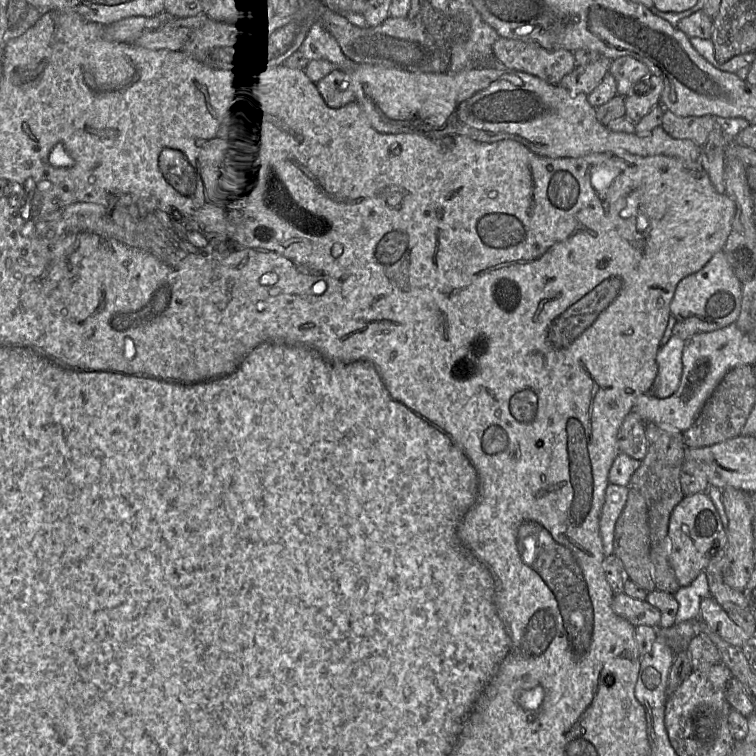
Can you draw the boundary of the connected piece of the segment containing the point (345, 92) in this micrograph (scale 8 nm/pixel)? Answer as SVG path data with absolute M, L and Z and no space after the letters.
M334 68L315 85L324 102L330 108L340 108L355 101L347 73L338 68Z

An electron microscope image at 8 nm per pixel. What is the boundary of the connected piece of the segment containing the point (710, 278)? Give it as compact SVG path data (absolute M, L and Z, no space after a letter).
M721 250L715 253L702 269L677 284L670 311L678 322L691 324L698 332L711 332L736 323L741 310L741 300L742 283Z

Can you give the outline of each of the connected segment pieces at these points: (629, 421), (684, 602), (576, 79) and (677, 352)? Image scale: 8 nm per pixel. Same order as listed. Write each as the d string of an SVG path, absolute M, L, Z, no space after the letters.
M630 412L624 419L618 431L618 447L620 453L642 461L648 451L645 435L646 423L635 412Z
M701 572L690 585L680 587L673 595L678 603L675 624L697 620L702 599L710 596L705 572Z
M601 56L594 62L584 66L576 66L572 72L565 75L557 84L572 93L589 95L609 73L613 60Z
M672 335L668 342L660 347L656 356L658 374L650 392L652 395L665 399L678 389L683 370L684 345L684 340Z

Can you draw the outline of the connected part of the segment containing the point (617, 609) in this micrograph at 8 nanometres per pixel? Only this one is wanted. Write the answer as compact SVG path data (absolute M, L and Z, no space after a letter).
M625 593L616 594L611 603L615 614L631 623L634 627L650 626L657 629L661 618L660 611L646 600L637 600Z

